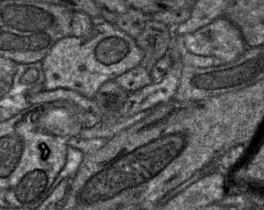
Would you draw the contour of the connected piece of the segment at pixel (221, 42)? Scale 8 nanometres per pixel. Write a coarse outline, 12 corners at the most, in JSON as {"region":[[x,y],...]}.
{"region":[[223,16],[182,35],[182,47],[228,63],[247,48]]}

